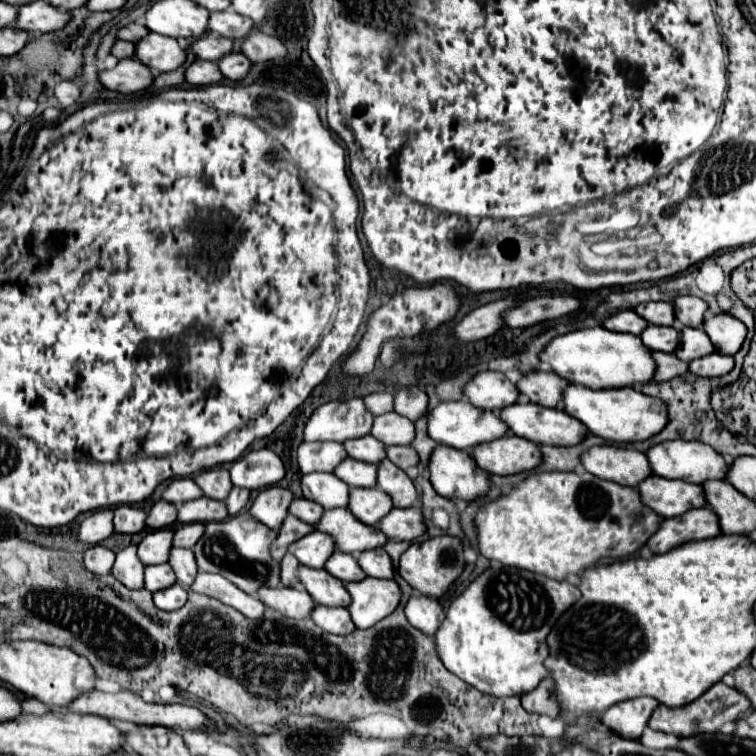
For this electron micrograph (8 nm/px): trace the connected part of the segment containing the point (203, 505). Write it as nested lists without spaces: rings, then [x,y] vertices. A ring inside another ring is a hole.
[[[198,497],[178,505],[178,521],[180,523],[208,523],[208,521],[222,521],[226,519],[226,507],[222,501],[214,501],[208,497]]]

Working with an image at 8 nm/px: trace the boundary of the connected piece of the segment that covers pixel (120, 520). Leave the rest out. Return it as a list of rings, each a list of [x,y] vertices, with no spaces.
[[[122,505],[114,509],[114,531],[116,533],[138,533],[144,529],[146,513],[142,509]]]

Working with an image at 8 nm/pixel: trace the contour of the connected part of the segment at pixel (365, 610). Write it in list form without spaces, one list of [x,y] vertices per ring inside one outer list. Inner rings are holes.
[[[372,579],[344,583],[352,601],[348,611],[358,629],[376,625],[382,617],[390,615],[400,599],[400,589],[394,579]]]

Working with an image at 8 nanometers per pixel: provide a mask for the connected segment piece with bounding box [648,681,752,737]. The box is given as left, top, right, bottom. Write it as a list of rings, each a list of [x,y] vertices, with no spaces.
[[[720,681],[720,683],[714,683],[704,695],[700,695],[696,701],[692,701],[688,705],[682,705],[682,707],[658,705],[656,711],[650,717],[648,727],[656,729],[656,731],[662,731],[662,733],[678,735],[678,737],[690,737],[694,733],[714,733],[724,723],[736,721],[742,713],[750,711],[750,707],[752,707],[752,703],[750,703],[750,699],[742,691],[738,691],[734,687],[728,687],[728,685],[724,685]]]

